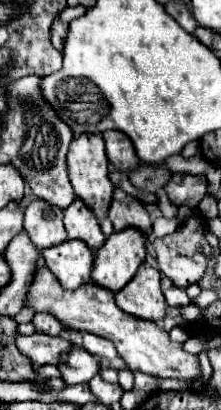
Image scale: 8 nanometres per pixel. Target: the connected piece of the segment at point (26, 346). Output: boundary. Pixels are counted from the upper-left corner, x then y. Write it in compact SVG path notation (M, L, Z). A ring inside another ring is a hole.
M34 333L30 337L16 337L18 349L28 355L36 365L58 365L60 355L68 353L72 349L72 341L62 337L50 337L44 333Z

